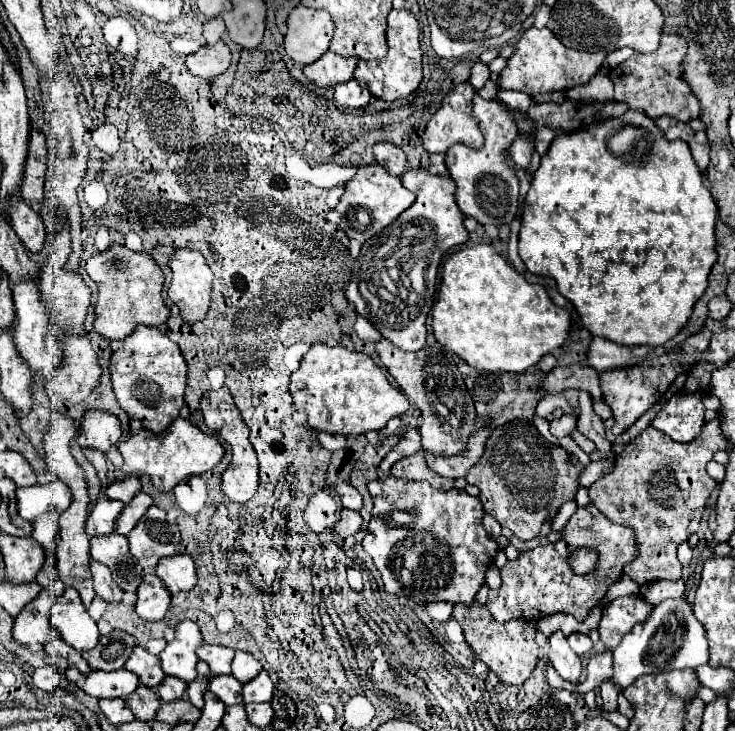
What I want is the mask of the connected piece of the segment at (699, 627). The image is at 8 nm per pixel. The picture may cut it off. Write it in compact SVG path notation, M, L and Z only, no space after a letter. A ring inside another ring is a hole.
M669 598L657 604L649 618L639 622L631 632L625 634L621 644L613 650L613 680L621 686L627 688L633 684L639 676L643 674L655 674L655 672L665 672L673 668L697 668L701 664L709 662L709 646L705 638L703 624L695 618L691 604L687 598Z

